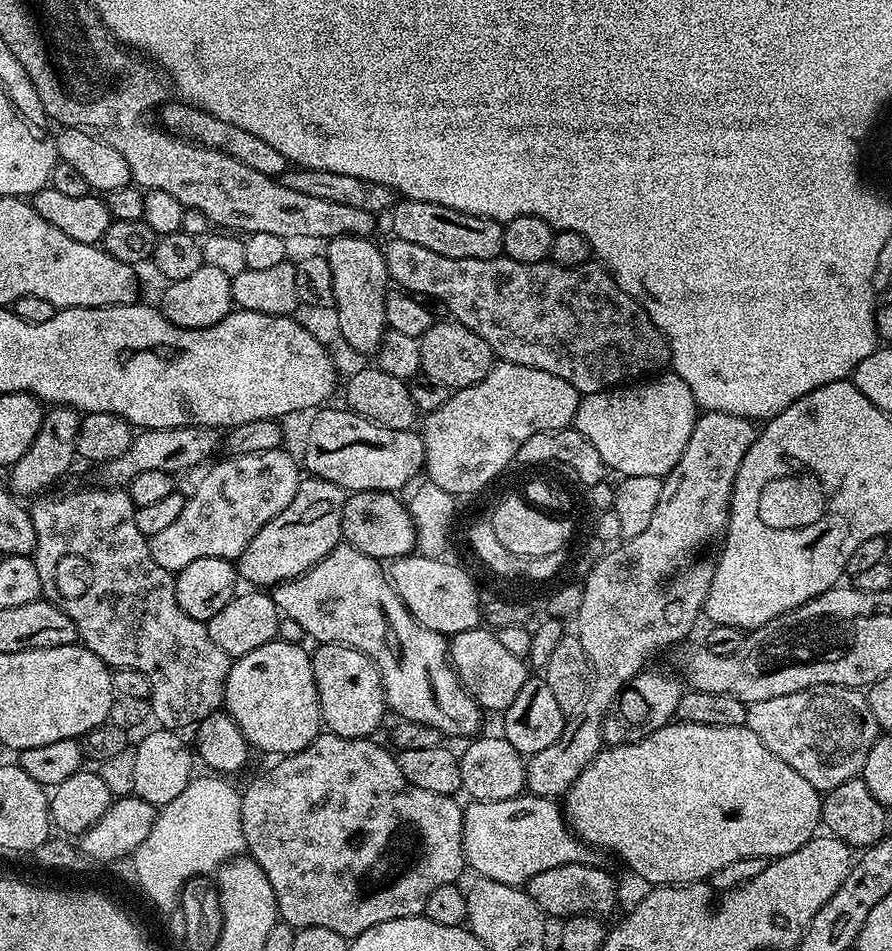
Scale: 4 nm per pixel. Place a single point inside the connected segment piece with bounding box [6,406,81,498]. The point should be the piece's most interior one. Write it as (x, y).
(47, 459)

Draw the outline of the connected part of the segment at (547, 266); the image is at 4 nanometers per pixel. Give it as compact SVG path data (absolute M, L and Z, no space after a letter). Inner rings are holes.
M395 238L389 239L389 241L389 244L385 243L382 248L389 281L397 289L409 294L415 294L417 297L441 300L447 306L451 319L458 321L458 323L470 330L474 330L474 334L478 334L478 338L482 338L482 342L486 342L490 346L492 353L499 357L500 360L508 360L512 364L530 366L534 370L546 370L546 374L554 374L558 378L566 378L566 382L570 382L570 386L574 386L577 392L581 394L605 392L607 388L624 386L629 382L639 381L649 374L659 373L661 370L669 367L672 355L668 349L667 338L660 333L658 326L654 326L654 322L646 314L643 306L634 298L630 298L630 294L626 294L626 290L622 290L618 286L618 282L614 282L614 278L608 273L608 269L599 262L589 262L582 266L567 268L551 262L543 264L514 262L509 256L503 254L489 260L446 258L442 254L434 254L434 250L426 250L423 246L418 246L414 242L402 242Z

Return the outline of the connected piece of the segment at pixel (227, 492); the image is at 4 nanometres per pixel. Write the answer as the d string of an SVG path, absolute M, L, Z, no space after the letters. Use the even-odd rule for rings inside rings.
M280 448L262 454L242 454L217 459L207 469L200 485L185 499L182 514L166 530L149 539L154 562L170 573L181 572L198 558L226 558L239 561L250 538L277 516L298 494L302 468L290 453Z

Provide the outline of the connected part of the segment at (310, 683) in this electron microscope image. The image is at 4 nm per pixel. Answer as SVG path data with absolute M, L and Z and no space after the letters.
M277 638L232 660L223 707L253 749L277 752L275 755L283 758L310 746L310 742L320 735L320 699L314 682L312 658L306 649Z

